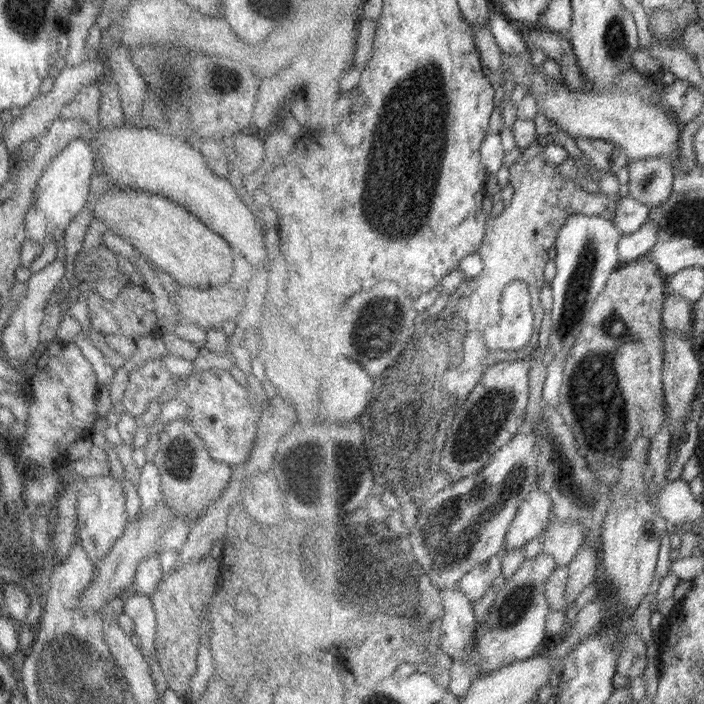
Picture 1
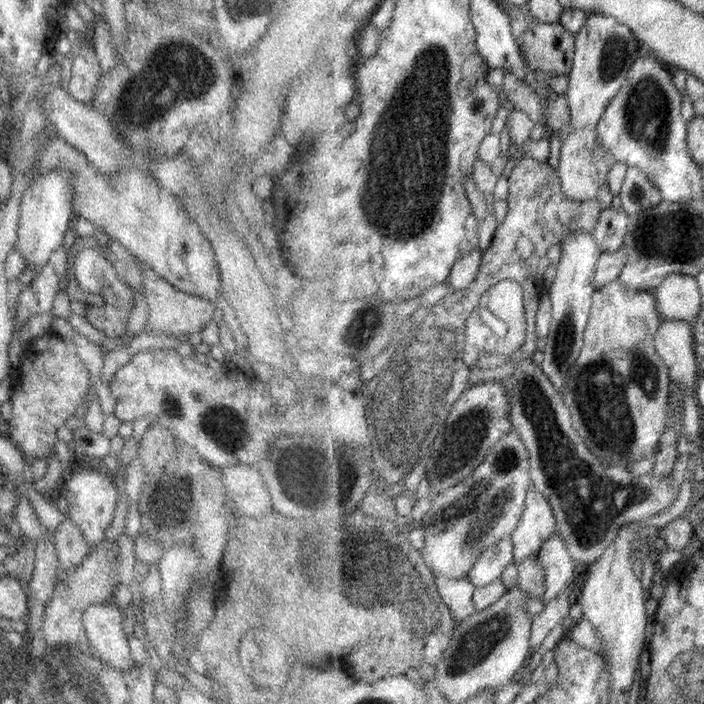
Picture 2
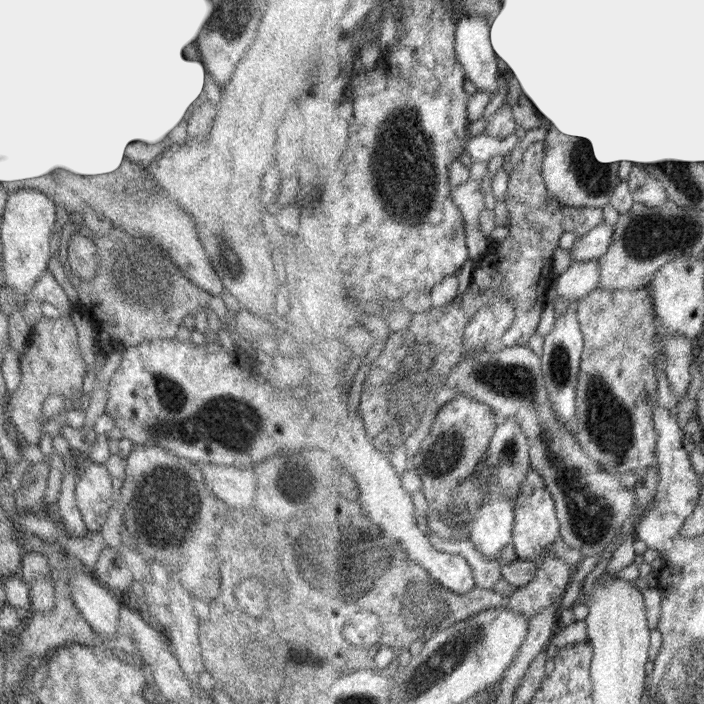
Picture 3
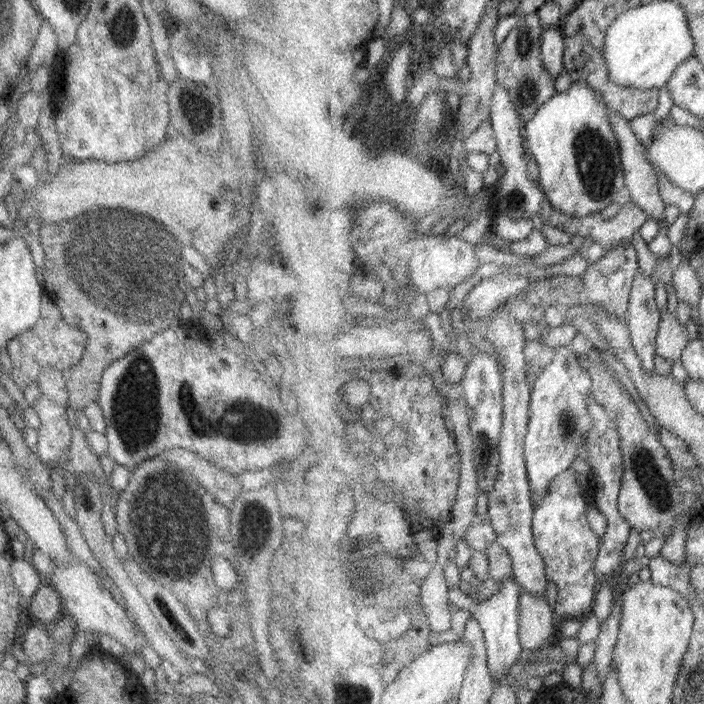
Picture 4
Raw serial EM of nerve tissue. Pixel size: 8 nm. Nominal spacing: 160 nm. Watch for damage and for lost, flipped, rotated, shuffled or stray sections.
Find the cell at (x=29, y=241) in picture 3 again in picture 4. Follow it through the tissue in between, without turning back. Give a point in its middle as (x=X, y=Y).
(x=8, y=300)

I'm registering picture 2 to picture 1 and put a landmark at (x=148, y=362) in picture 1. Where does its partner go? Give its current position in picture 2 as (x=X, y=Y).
(x=144, y=364)

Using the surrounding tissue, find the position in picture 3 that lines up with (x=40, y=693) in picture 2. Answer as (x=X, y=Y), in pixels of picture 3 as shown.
(x=43, y=682)

